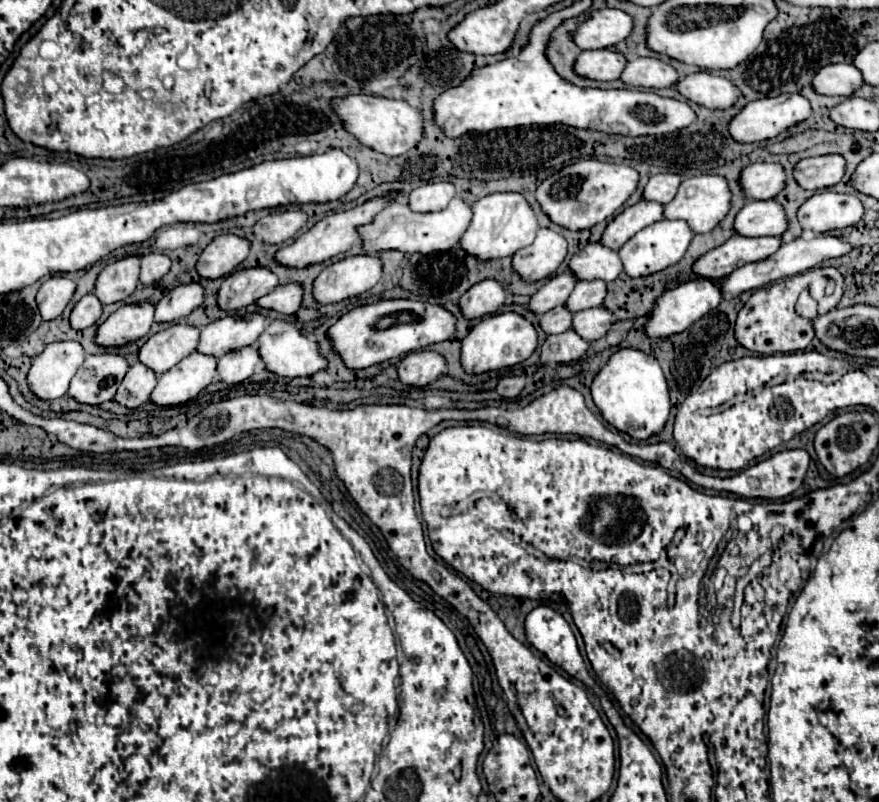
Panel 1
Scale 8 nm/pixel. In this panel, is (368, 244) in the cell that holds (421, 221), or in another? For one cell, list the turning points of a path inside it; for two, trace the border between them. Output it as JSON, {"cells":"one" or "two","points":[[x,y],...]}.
{"cells":"one","points":[[388,236]]}

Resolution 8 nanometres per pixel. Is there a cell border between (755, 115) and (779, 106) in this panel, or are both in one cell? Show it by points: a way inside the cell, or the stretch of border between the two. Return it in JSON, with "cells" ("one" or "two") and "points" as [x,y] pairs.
{"cells":"one","points":[[767,114]]}

